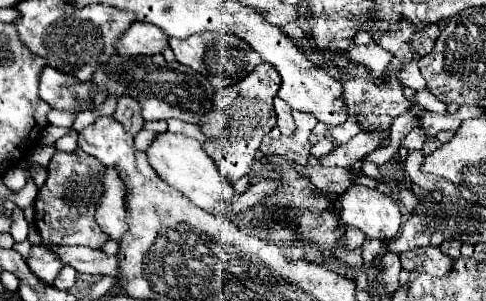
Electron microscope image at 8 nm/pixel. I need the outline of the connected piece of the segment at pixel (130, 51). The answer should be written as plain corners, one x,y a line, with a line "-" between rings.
135,20
119,40
121,56
155,56
167,48
169,36
155,24

